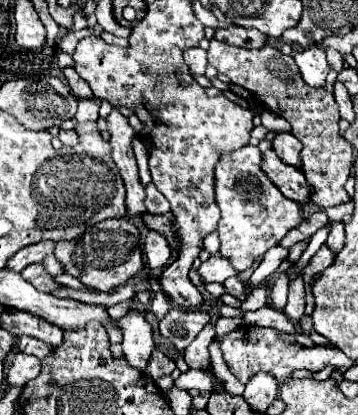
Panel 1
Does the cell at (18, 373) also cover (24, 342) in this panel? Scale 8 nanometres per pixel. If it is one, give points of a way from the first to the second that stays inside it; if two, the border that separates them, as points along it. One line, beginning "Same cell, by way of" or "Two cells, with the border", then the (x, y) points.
Two cells, with the border (20, 352), (26, 353), (27, 355), (34, 355), (35, 357), (38, 357), (41, 360)

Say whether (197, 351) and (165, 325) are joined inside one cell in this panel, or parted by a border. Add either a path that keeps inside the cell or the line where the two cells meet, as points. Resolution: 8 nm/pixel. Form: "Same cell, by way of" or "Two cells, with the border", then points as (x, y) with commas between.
Two cells, with the border (193, 341), (196, 340), (197, 335), (205, 328), (205, 325), (209, 324), (209, 321), (211, 320), (210, 312)

